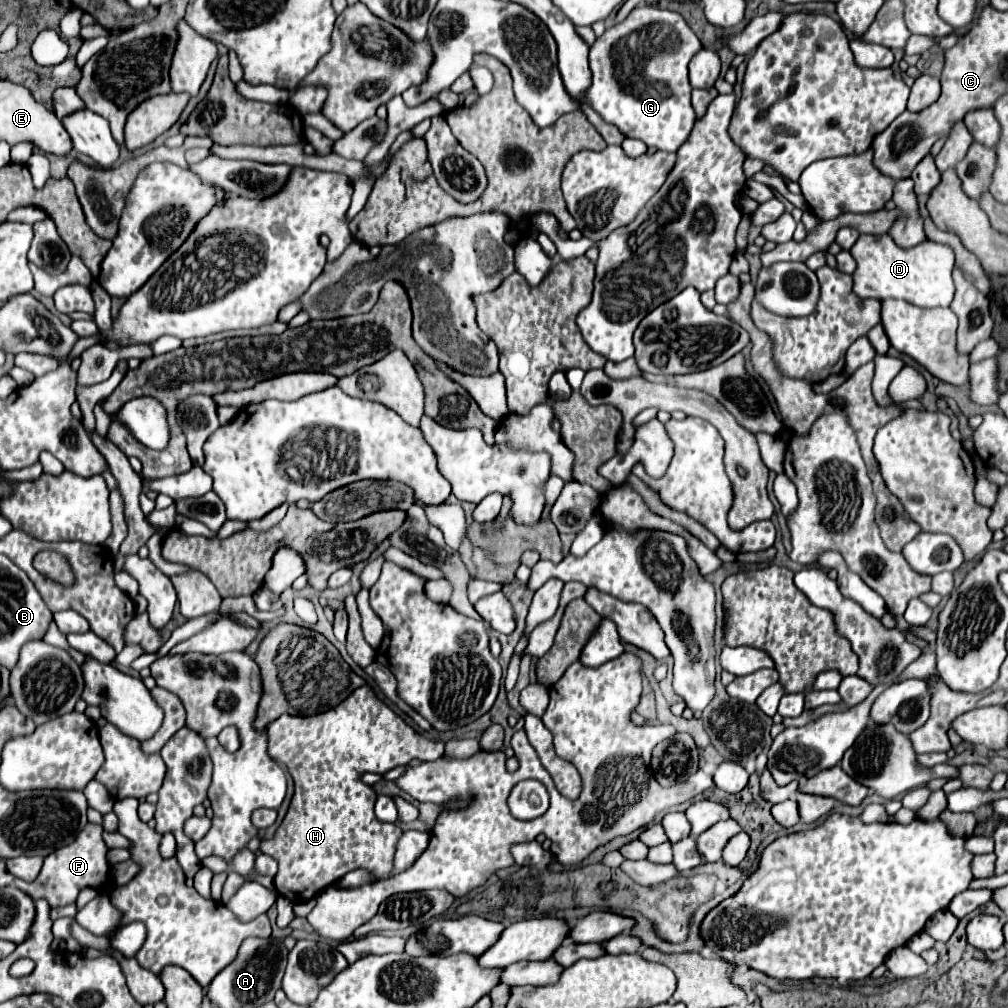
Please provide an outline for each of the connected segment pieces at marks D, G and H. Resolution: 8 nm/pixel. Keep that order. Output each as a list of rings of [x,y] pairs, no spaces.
[[[860,235],[850,253],[856,261],[854,293],[874,299],[904,299],[918,307],[948,307],[954,297],[954,251],[936,241],[922,241],[910,249],[902,249],[890,235]]]
[[[652,5],[632,9],[624,21],[608,27],[592,43],[592,85],[584,99],[626,137],[636,137],[660,151],[678,151],[696,121],[690,105],[688,63],[700,49],[700,39],[676,11]]]
[[[368,685],[358,687],[338,707],[332,707],[322,715],[280,715],[276,721],[272,721],[268,725],[268,755],[286,765],[294,779],[294,797],[284,821],[272,839],[260,841],[260,851],[278,861],[278,873],[274,877],[276,893],[290,899],[292,903],[302,903],[304,899],[308,901],[316,897],[322,889],[338,881],[348,871],[360,867],[368,869],[376,877],[386,877],[392,869],[394,845],[402,829],[396,823],[382,823],[376,819],[376,793],[370,789],[370,785],[360,781],[360,775],[366,771],[386,773],[398,765],[410,763],[412,759],[434,761],[442,757],[442,753],[444,743],[420,737],[420,733],[408,727],[390,707],[386,707]]]

